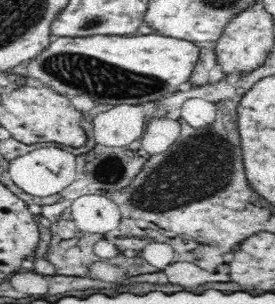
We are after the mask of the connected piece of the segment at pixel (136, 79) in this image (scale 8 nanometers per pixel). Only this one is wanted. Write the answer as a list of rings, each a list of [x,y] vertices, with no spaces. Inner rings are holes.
[[[157,33],[53,37],[47,49],[25,62],[24,72],[60,94],[87,95],[95,104],[107,106],[139,105],[161,99],[189,81],[199,52],[191,41]]]

